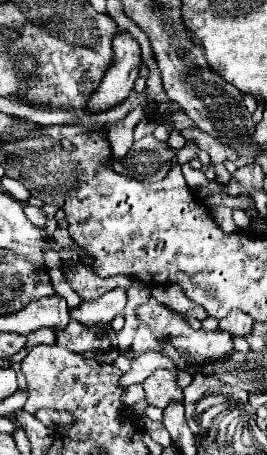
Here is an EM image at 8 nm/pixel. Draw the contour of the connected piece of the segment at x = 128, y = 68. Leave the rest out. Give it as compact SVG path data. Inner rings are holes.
M119 31L113 39L113 61L111 69L105 73L99 89L91 95L91 109L85 113L107 111L127 99L133 89L135 79L139 77L141 67L141 47L129 31Z

